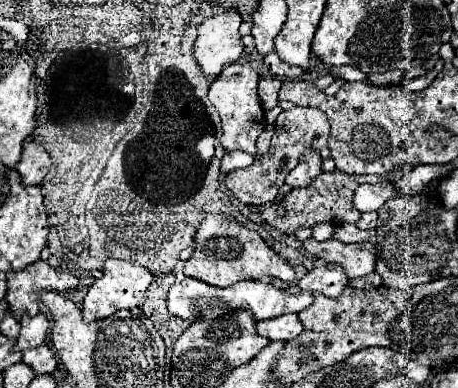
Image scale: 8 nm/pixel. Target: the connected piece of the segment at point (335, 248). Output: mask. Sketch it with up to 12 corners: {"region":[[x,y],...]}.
{"region":[[315,241],[303,247],[355,279],[375,271],[373,243]]}

